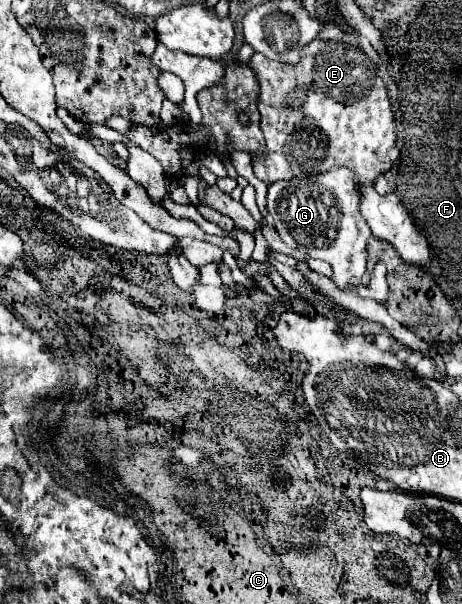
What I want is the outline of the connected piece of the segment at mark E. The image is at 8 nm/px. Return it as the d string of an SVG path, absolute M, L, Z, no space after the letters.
M328 22L324 30L304 46L300 54L300 62L296 66L276 62L264 58L262 54L254 52L248 66L256 74L260 92L258 92L258 112L260 112L260 128L264 132L266 150L262 156L252 156L254 174L266 182L290 180L300 176L324 174L330 168L350 168L364 180L374 180L380 170L390 170L390 148L396 142L396 132L392 126L392 110L388 102L388 94L384 90L384 82L380 74L366 74L368 60L366 60L366 40L358 34L346 34L334 22Z

